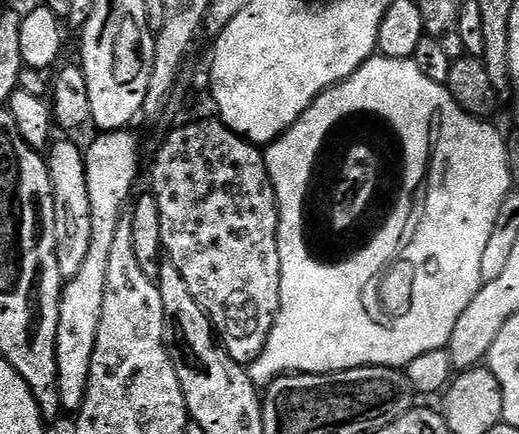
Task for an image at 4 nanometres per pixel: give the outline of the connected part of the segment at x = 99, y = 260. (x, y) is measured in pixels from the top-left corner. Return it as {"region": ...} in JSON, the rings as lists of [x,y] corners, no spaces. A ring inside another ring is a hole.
{"region":[[[133,130],[101,132],[90,142],[89,148],[87,146],[84,149],[84,155],[87,195],[91,204],[91,242],[79,274],[64,281],[57,331],[59,398],[62,409],[70,414],[80,412],[87,398],[91,354],[95,354],[95,338],[99,334],[99,318],[103,314],[103,294],[107,294],[107,266],[111,246],[115,233],[119,231],[121,217],[126,215],[127,205],[134,195],[137,175],[141,172],[141,144]]]}

